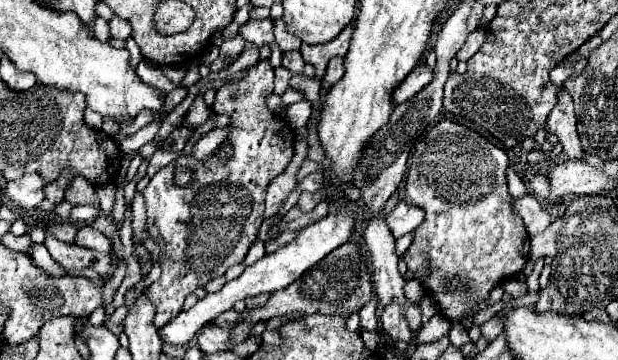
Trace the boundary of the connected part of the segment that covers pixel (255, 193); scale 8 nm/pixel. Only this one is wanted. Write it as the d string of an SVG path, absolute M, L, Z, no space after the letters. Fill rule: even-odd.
M259 59L257 65L251 65L251 67L245 69L245 77L243 77L243 79L231 81L231 83L223 83L223 85L217 89L217 93L215 93L215 103L211 105L211 111L213 111L213 113L225 113L225 115L231 119L231 123L229 123L229 135L227 135L225 141L219 145L219 147L225 147L225 143L233 143L233 155L231 155L229 159L225 159L225 163L221 163L221 159L213 159L213 155L209 155L209 157L201 159L201 161L197 161L197 159L175 159L175 161L171 161L169 165L165 165L165 167L149 181L149 185L147 185L145 191L143 191L145 205L147 205L149 235L151 235L151 237L159 243L159 247L161 247L161 259L159 259L161 269L163 269L163 271L161 271L161 277L159 277L155 283L151 283L151 285L147 287L151 301L157 303L157 317L153 319L153 323L155 323L157 327L165 327L173 317L177 317L177 315L183 311L183 301L185 301L185 297L187 297L189 293L193 293L197 287L203 287L209 279L223 275L231 265L241 263L243 257L245 257L245 253L247 253L247 249L249 249L249 245L251 245L251 243L255 241L255 237L257 237L257 231L259 231L259 227L261 227L261 223L263 223L263 219L265 219L265 217L263 217L263 211L265 211L265 189L267 189L269 181L275 179L279 173L283 173L285 167L289 165L289 161L291 161L291 157L293 157L293 143L295 143L295 133L293 133L291 125L287 123L287 119L279 119L279 117L267 107L267 103L265 103L267 97L273 93L273 79L275 79L275 71L273 71L271 63L269 63L267 59ZM177 167L189 167L189 169L193 169L193 181L191 181L187 187L177 187L177 185L173 183L173 171L175 171Z

